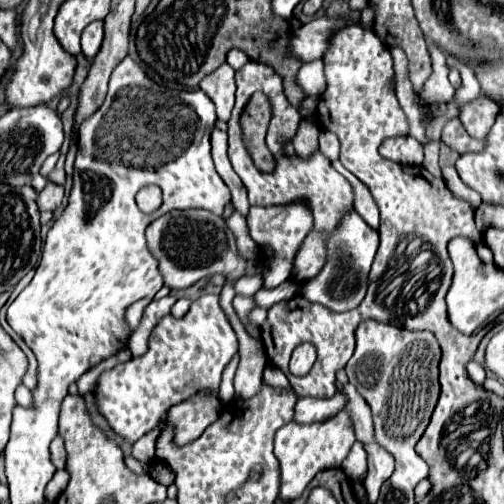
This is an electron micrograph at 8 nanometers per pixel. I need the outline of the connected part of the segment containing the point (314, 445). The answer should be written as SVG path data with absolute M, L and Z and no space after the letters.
M339 411L335 417L317 423L301 425L297 421L291 421L283 425L275 433L275 457L281 463L279 497L287 501L297 499L319 471L325 471L327 467L341 467L341 461L347 457L353 443L355 443L355 431L347 411Z

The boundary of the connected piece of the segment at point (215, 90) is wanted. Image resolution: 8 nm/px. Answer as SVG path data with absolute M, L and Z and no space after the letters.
M225 63L221 69L207 75L199 87L209 93L215 105L233 105L235 103L235 71Z

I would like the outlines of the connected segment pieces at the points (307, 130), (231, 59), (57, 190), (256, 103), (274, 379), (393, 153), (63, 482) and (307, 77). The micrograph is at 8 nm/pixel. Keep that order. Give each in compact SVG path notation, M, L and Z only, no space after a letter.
M303 117L301 121L301 127L295 135L295 151L301 155L301 157L311 157L311 153L317 149L317 139L319 139L319 129L311 123L307 123L307 119Z
M231 49L229 55L227 55L227 63L229 63L235 71L239 71L247 61L249 61L247 55L245 55L243 51L239 51L239 49Z
M47 181L45 189L39 193L37 201L39 201L41 211L55 211L63 201L63 187L53 181Z
M255 92L247 104L247 109L248 112L246 110L241 117L245 145L257 167L261 163L265 171L273 171L275 159L265 144L265 131L267 131L272 117L270 100L262 92Z
M271 365L271 367L265 369L263 379L265 379L267 383L271 383L271 387L289 387L287 377L285 377L285 375L275 367L275 365Z
M413 137L411 139L385 139L379 147L379 153L385 159L405 163L405 165L421 165L423 163L423 147Z
M57 469L57 473L53 475L53 479L51 479L51 483L47 485L47 491L45 491L45 499L57 499L63 491L65 491L65 487L67 487L67 483L69 483L69 473L65 471L65 469Z
M323 59L305 63L297 73L297 81L311 97L319 97L327 89L327 85L325 85L327 81L325 81L325 73L323 73Z

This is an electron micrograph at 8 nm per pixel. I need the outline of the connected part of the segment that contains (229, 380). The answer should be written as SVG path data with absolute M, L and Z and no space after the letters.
M238 354L233 357L229 365L224 369L219 387L219 400L221 403L229 403L234 399L233 379L239 363Z

